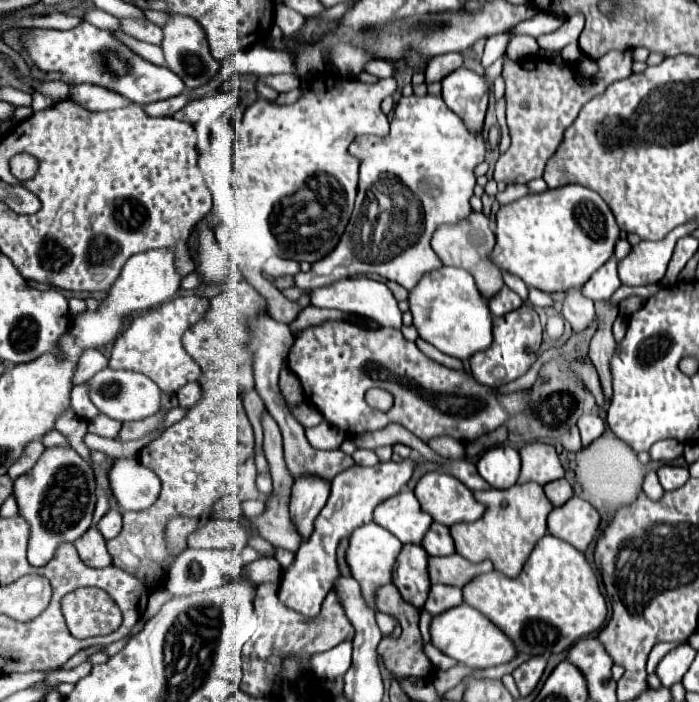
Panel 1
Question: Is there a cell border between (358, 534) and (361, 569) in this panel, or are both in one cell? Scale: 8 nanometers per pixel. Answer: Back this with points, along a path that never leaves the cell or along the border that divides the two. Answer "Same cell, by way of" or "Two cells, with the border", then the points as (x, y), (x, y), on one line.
Same cell, by way of (363, 552)

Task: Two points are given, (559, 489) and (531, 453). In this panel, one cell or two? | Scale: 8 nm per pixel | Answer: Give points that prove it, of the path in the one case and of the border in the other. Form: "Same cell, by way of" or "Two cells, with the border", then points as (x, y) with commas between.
Two cells, with the border (543, 487), (546, 484), (548, 484), (548, 482), (553, 482), (554, 480), (559, 480), (560, 478), (565, 477)

